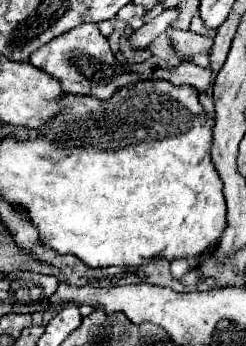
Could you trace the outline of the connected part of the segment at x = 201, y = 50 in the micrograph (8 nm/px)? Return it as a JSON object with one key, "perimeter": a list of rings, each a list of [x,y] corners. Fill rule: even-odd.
{"perimeter":[[[168,28],[168,34],[172,38],[174,48],[180,52],[182,62],[192,60],[198,66],[208,66],[208,50],[212,48],[212,38],[200,36],[196,32],[184,32],[184,30],[172,30]]]}

